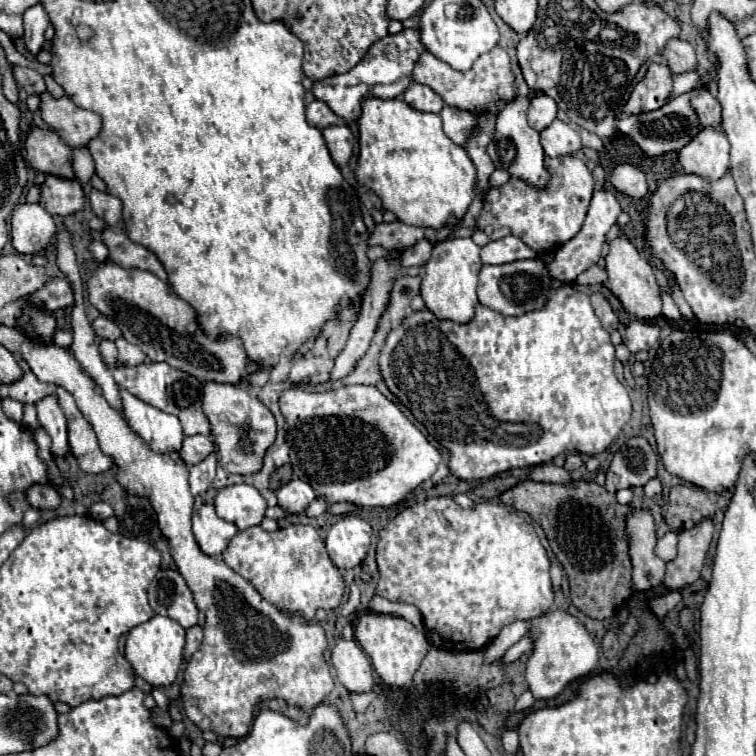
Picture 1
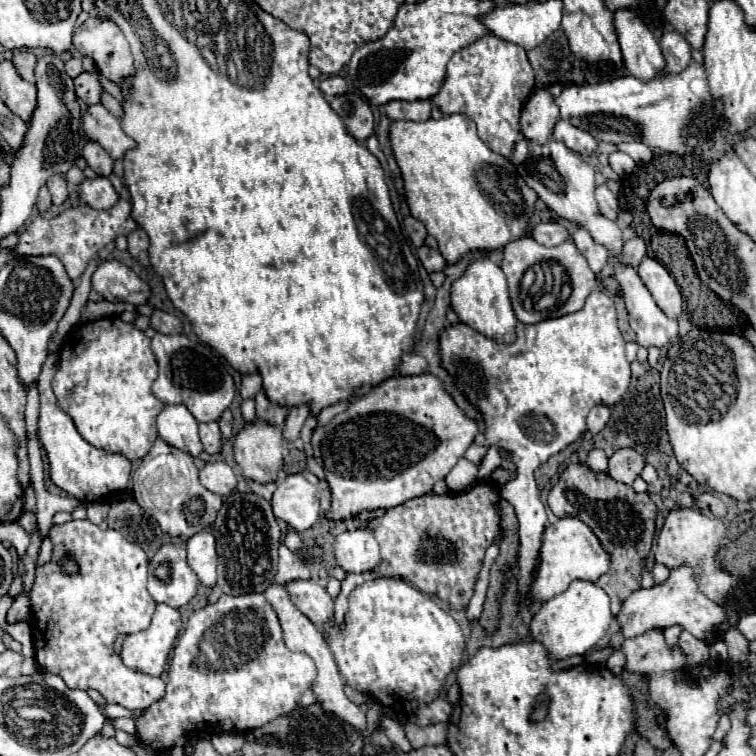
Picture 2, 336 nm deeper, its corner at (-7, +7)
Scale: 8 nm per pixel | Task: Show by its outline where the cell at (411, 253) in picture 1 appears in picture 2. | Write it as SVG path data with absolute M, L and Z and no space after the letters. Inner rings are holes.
M421 246L417 250L417 256L419 256L419 260L421 260L421 264L425 266L427 272L439 272L439 270L443 270L447 266L443 256L437 250L431 250L427 246Z

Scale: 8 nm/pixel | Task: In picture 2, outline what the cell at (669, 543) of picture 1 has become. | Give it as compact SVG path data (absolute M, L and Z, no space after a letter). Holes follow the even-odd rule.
M675 508L665 518L663 530L657 538L657 552L655 562L665 564L669 570L679 568L681 564L689 566L693 570L693 576L699 584L699 590L713 602L723 604L727 594L737 586L737 578L729 574L725 568L717 566L715 556L721 548L721 540L725 538L725 524L719 518L711 518L701 514L693 508Z

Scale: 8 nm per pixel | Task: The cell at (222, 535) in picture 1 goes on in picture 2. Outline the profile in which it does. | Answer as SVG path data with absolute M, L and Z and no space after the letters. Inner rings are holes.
M205 528L187 540L187 560L193 572L199 576L199 582L211 588L217 580L217 552L211 528Z

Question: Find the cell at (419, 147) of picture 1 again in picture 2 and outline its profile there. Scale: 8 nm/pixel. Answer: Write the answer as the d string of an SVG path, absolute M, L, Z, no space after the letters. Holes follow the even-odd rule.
M465 114L443 116L441 120L399 120L391 124L391 146L395 160L403 172L405 196L411 214L421 220L427 232L437 240L439 252L447 264L455 264L473 250L503 250L511 240L519 240L529 232L529 220L535 212L537 192L529 188L515 172L515 166L497 152L489 150L477 136L475 122Z

